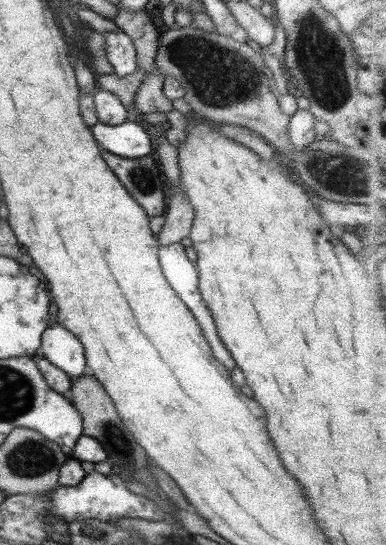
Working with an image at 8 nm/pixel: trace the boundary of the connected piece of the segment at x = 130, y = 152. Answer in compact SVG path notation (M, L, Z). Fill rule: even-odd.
M125 120L119 125L97 122L90 130L95 142L117 157L138 159L153 154L154 142L151 135L138 120Z

